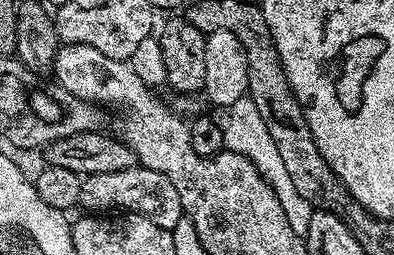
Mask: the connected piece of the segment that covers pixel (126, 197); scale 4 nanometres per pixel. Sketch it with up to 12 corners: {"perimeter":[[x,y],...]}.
{"perimeter":[[142,166],[82,177],[88,213],[136,212],[173,229],[181,197]]}

